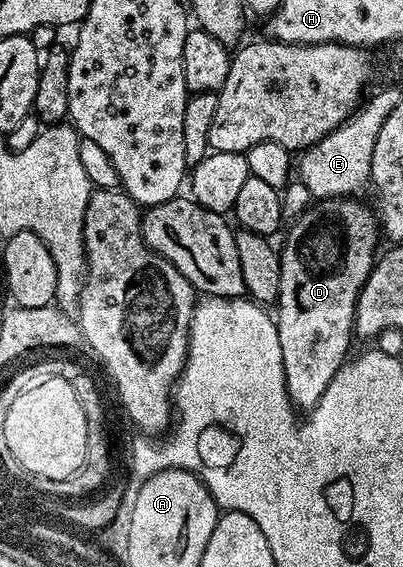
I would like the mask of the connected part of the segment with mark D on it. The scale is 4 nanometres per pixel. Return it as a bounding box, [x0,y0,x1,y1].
[275,198,379,410]

